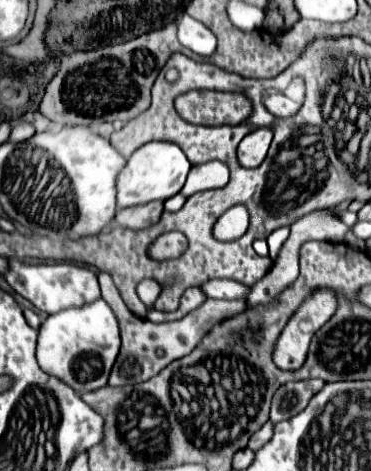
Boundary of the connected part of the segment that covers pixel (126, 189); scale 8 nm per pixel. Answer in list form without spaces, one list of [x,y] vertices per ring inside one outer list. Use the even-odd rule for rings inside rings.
[[[145,143],[129,159],[123,171],[117,175],[117,207],[145,205],[151,201],[167,201],[177,195],[185,185],[191,163],[187,161],[181,147],[175,143]]]

